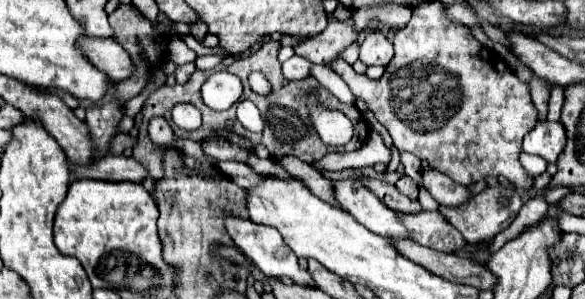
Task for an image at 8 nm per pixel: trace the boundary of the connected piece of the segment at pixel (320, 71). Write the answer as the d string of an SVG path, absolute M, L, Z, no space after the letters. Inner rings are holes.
M312 66L310 68L310 76L316 76L318 82L330 90L342 104L350 104L350 106L356 106L356 98L352 96L350 88L346 86L346 82L336 74L332 72L328 66Z

